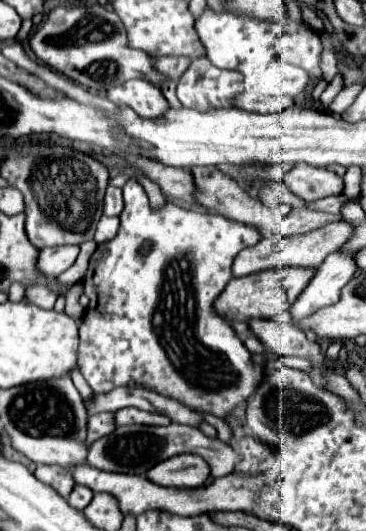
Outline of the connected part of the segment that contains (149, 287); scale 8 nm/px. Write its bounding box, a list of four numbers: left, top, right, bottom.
[77,181,263,417]

